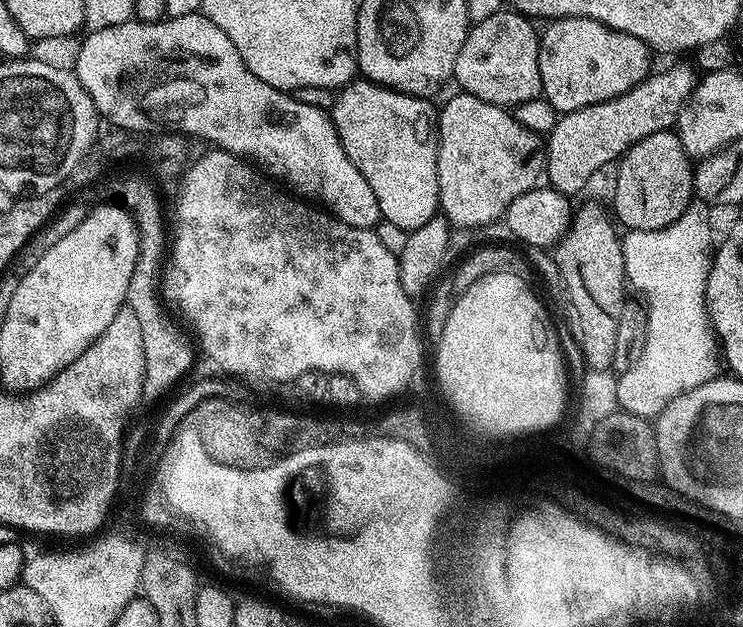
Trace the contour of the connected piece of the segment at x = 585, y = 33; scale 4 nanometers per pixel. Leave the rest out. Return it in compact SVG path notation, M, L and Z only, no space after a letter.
M575 16L551 21L547 27L545 32L543 29L539 33L540 90L543 99L557 113L573 112L582 106L618 98L626 94L626 90L641 84L653 67L648 45L630 34L608 28L602 22Z

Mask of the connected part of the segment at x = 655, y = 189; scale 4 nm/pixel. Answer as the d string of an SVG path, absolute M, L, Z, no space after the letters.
M675 131L655 132L646 138L642 138L636 144L631 144L627 152L620 157L618 167L620 169L616 172L616 189L612 192L612 204L616 207L615 219L621 225L624 223L625 229L634 232L662 230L673 224L694 199L692 186L694 164Z

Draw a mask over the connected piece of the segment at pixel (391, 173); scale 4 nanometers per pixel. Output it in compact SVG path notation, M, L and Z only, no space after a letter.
M357 78L352 83L346 84L339 89L338 95L335 97L335 104L330 109L332 121L338 130L338 138L342 142L342 150L346 150L350 162L354 162L354 166L358 166L362 178L366 178L366 182L370 182L370 190L374 190L374 198L378 198L378 210L381 217L394 222L394 226L402 226L409 230L420 228L426 222L430 222L432 217L437 215L440 206L440 187L438 186L438 108L437 105L434 106L432 103L431 99L407 96L401 92L395 92L393 88L384 88L381 84L374 84L370 80Z

